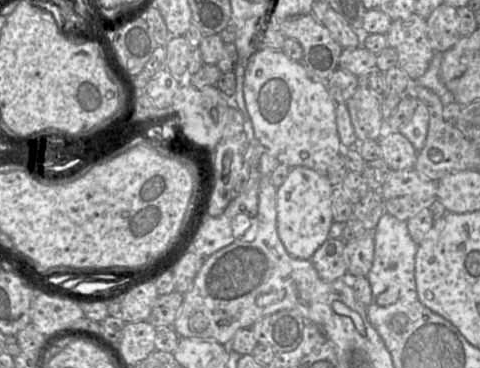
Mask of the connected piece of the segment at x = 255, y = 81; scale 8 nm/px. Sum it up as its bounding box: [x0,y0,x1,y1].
[243,49,344,173]

